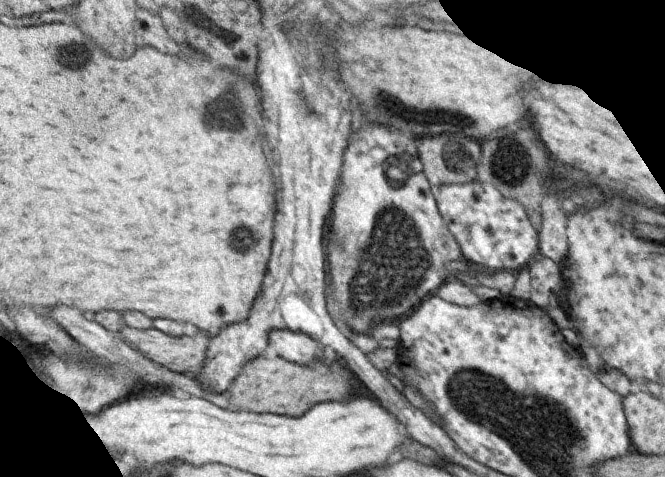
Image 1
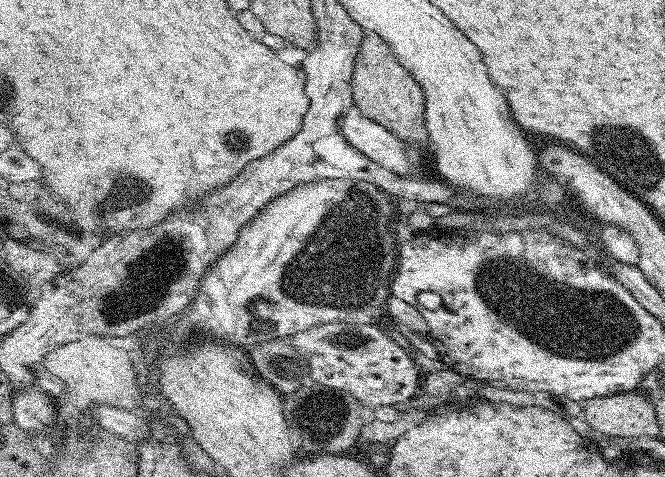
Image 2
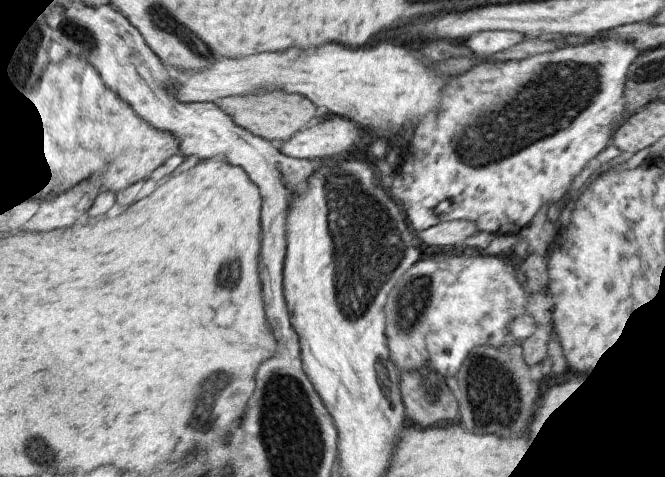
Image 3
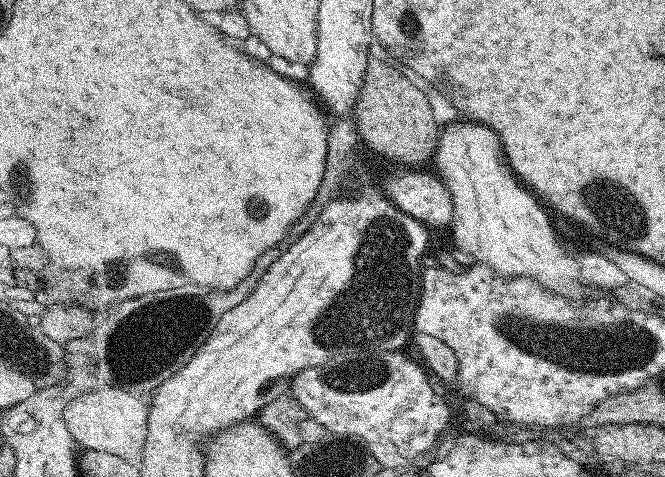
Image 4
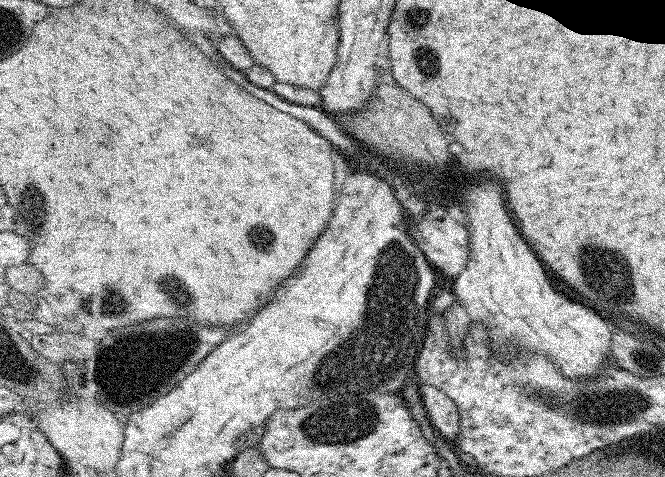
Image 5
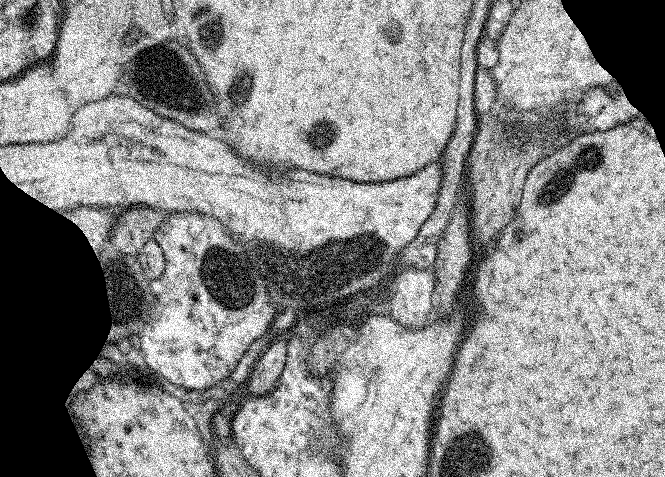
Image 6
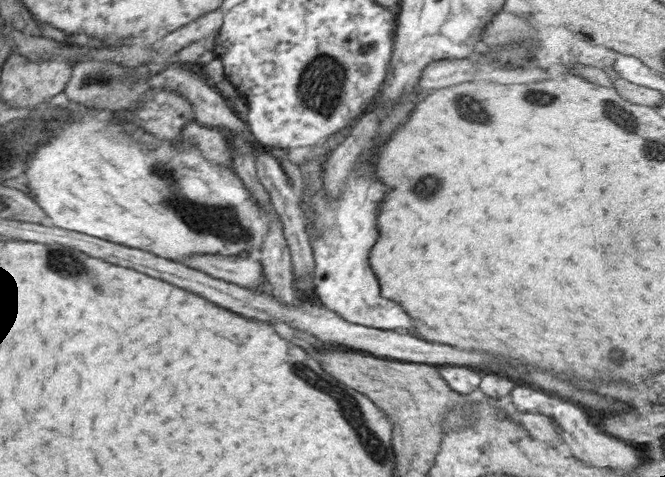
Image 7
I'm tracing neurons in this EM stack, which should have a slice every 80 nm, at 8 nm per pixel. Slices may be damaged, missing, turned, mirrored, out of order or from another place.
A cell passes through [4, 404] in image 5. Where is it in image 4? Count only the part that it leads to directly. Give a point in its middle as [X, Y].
[11, 388]

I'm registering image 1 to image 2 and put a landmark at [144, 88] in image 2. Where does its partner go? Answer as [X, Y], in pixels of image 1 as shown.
[146, 183]

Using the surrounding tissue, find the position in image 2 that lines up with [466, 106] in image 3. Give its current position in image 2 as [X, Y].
[527, 266]

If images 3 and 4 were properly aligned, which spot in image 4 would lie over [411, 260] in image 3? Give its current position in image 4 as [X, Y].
[393, 349]

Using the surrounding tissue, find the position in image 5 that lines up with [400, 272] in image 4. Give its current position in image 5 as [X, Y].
[409, 314]

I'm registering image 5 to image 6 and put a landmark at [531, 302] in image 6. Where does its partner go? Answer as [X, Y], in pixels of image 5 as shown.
[510, 144]

